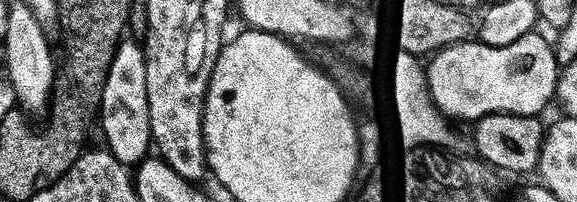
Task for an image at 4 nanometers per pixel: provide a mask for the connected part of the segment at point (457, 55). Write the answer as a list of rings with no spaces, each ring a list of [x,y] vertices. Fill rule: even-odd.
[[[536,31],[505,48],[491,48],[480,41],[452,45],[437,53],[426,66],[428,85],[436,106],[453,121],[461,119],[478,123],[497,113],[517,114],[519,117],[536,117],[556,98],[561,76],[561,66],[556,48]]]

